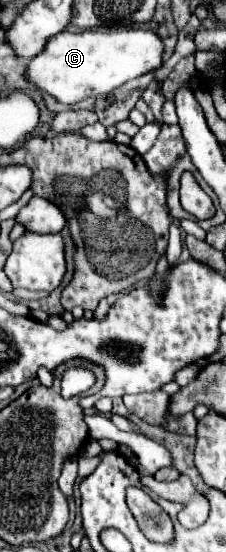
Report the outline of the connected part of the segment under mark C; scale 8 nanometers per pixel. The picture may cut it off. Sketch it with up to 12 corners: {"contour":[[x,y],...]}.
{"contour":[[62,31],[26,77],[60,103],[162,65],[150,31]]}

